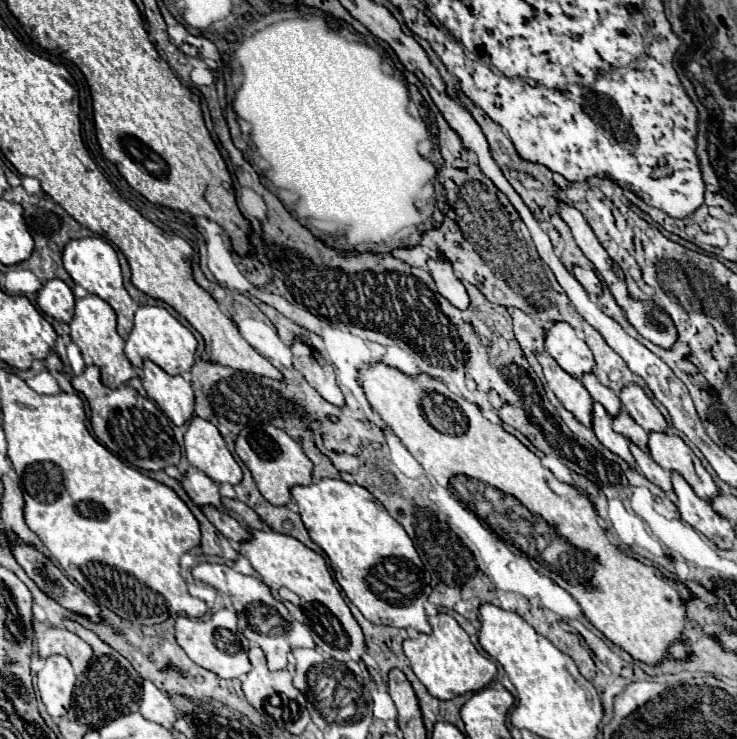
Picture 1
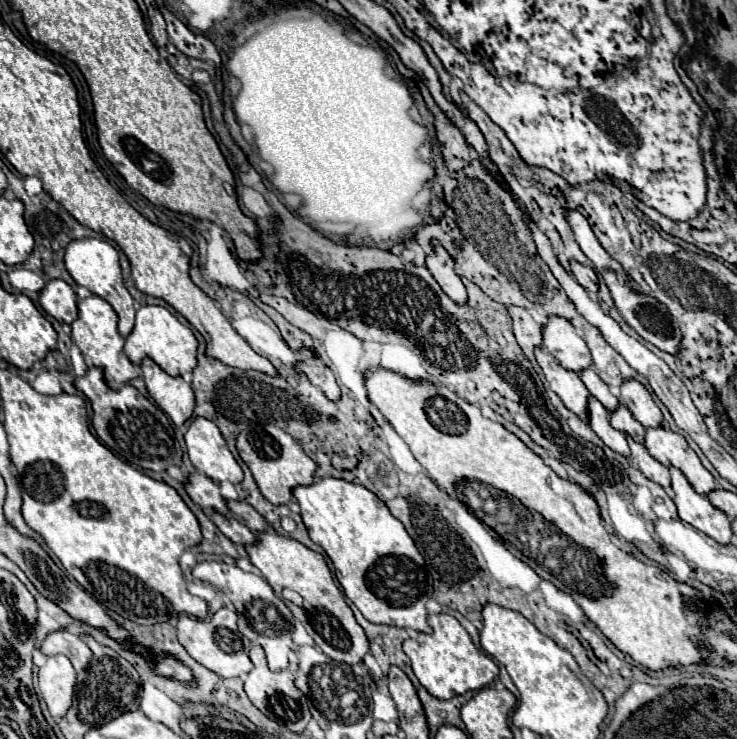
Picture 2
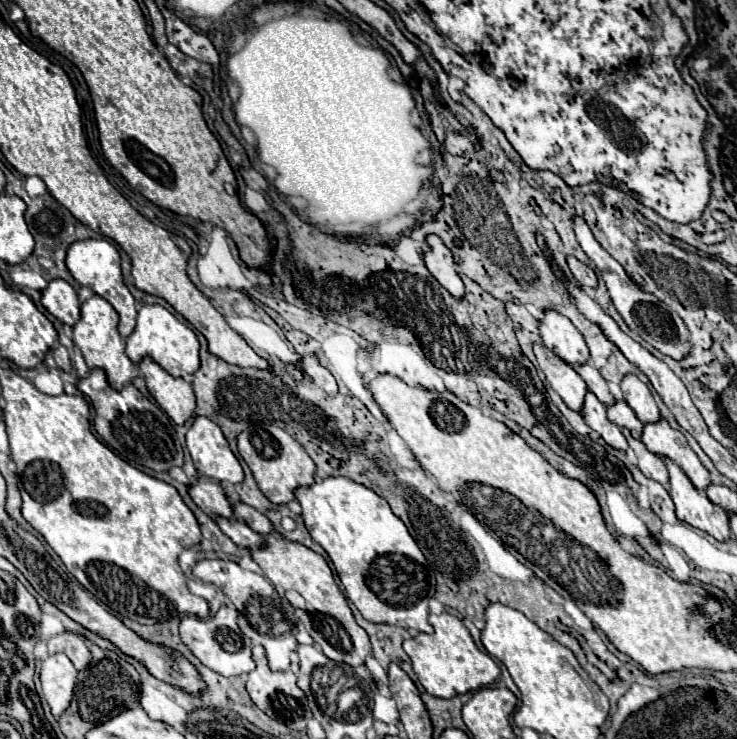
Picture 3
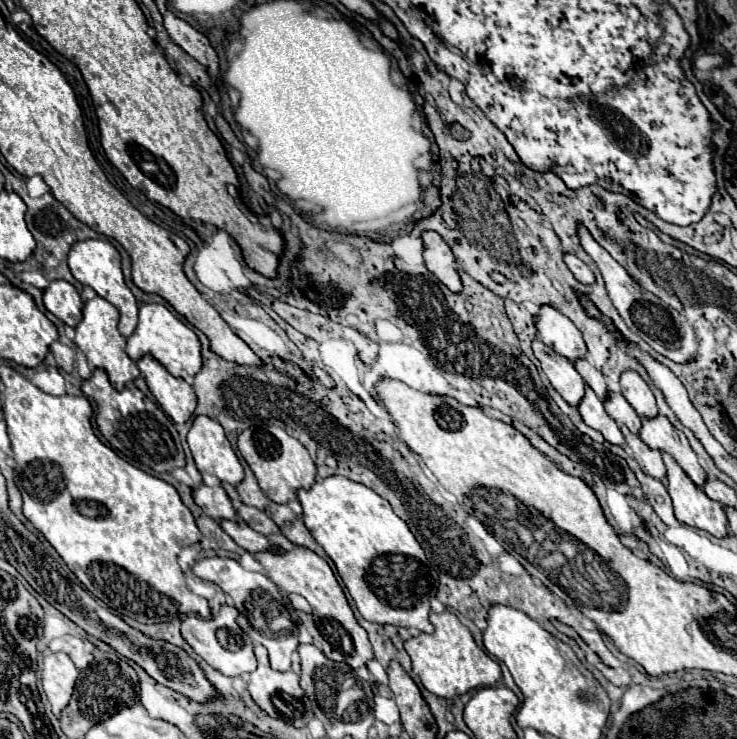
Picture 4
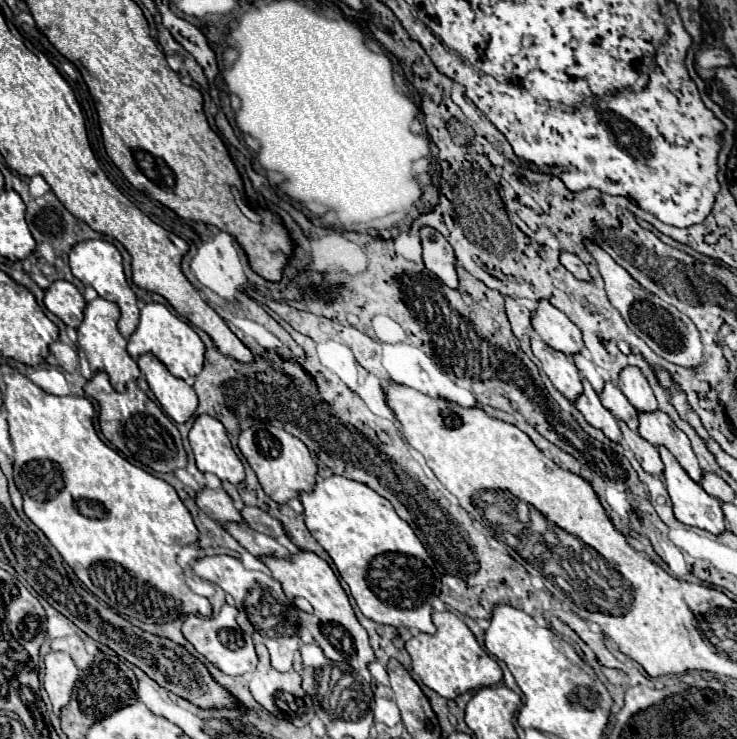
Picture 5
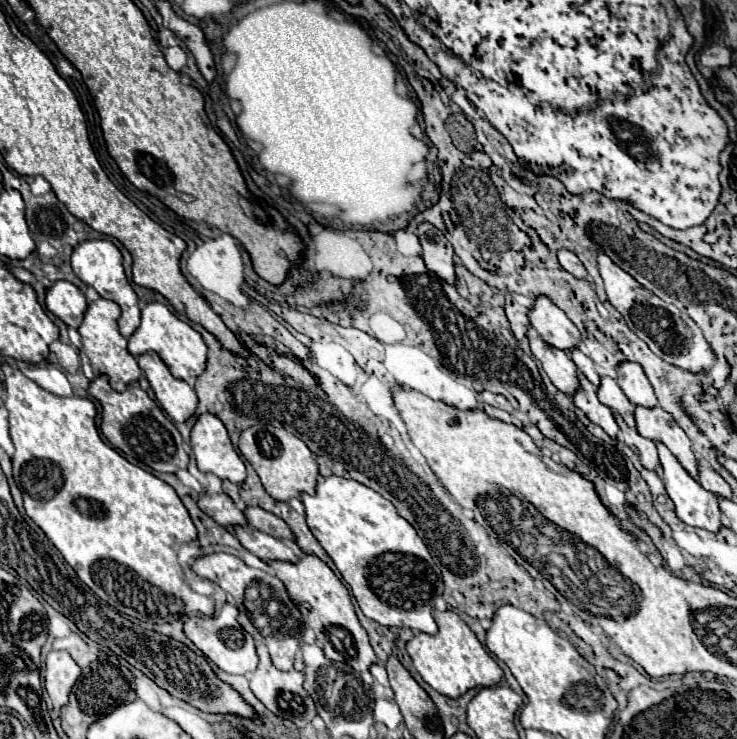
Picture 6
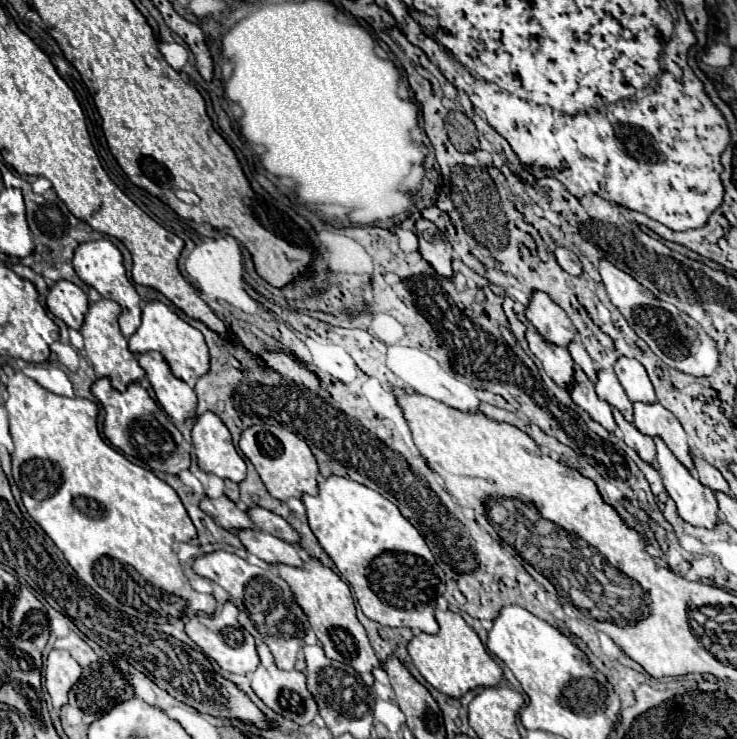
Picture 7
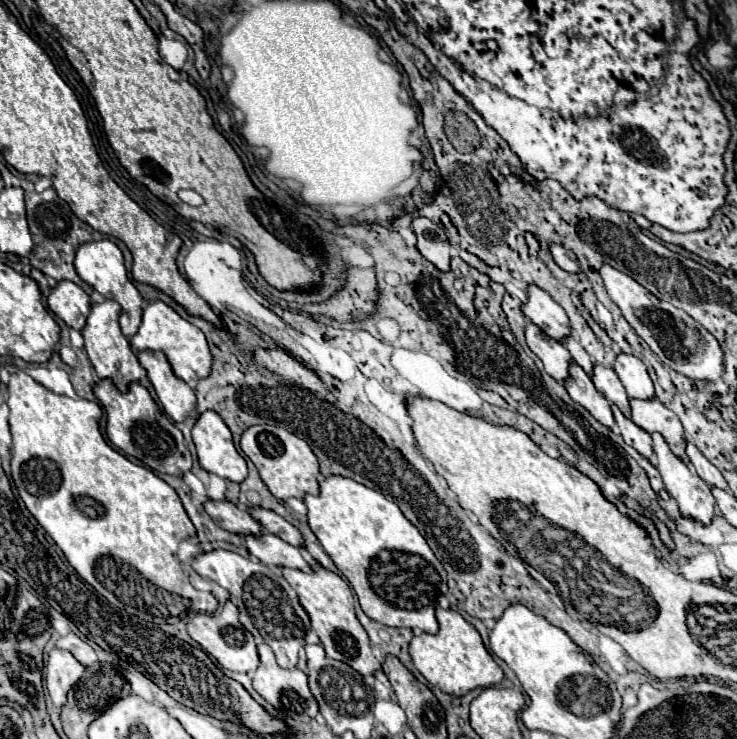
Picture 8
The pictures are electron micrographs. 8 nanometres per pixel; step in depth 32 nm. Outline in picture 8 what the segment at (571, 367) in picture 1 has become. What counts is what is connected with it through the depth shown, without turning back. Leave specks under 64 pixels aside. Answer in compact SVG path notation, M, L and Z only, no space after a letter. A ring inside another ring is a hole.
M528 284L526 288L528 300L522 304L522 312L530 318L536 326L540 326L548 336L562 340L570 334L570 320L566 312L554 302L554 298L538 288L536 284Z

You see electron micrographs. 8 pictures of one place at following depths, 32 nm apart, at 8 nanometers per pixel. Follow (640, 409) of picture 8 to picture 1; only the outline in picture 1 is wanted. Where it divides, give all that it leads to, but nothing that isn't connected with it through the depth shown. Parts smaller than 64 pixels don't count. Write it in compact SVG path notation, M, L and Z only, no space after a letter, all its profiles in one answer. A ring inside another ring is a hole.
M650 432L648 450L662 468L680 472L700 498L712 500L718 494L718 486L714 484L712 476L680 436L672 432Z

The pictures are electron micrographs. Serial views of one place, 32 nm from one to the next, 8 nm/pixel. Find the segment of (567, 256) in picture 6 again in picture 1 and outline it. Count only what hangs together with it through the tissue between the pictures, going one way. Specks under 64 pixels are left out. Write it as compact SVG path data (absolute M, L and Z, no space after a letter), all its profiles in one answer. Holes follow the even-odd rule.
M574 266L572 274L574 274L574 278L584 286L584 290L586 290L588 294L596 294L596 296L598 296L598 294L602 292L602 288L600 288L600 280L598 280L598 276L596 276L594 270L590 270L590 268L582 268L582 266Z

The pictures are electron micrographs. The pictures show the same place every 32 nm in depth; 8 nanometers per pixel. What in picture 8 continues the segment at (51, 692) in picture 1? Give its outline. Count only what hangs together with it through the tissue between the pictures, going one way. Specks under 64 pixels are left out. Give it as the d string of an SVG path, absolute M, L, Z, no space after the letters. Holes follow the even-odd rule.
M54 648L46 664L46 688L56 708L66 704L68 690L82 678L84 666L66 650Z

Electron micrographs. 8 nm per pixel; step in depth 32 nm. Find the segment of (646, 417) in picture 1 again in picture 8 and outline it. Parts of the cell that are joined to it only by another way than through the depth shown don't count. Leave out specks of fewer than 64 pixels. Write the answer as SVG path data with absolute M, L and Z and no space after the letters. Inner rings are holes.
M618 354L612 366L622 380L630 398L654 398L654 384L648 376L648 368L636 356Z

